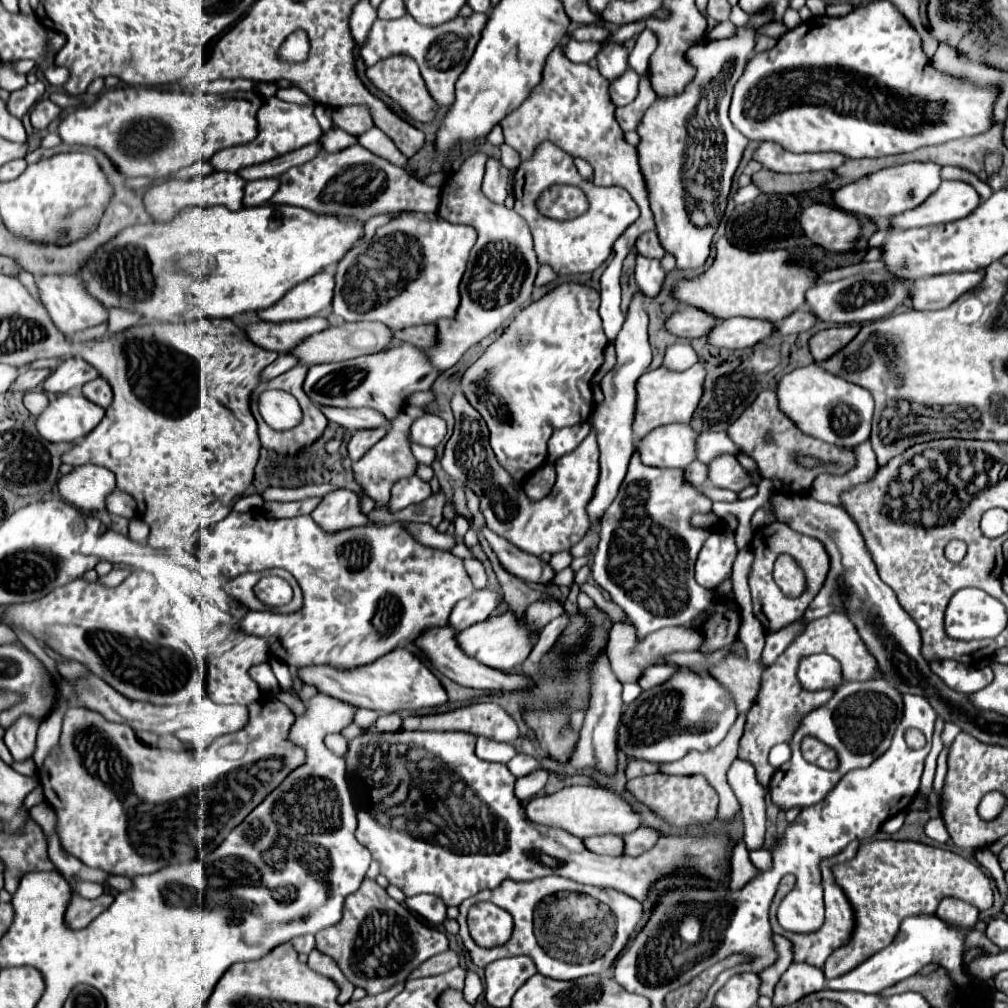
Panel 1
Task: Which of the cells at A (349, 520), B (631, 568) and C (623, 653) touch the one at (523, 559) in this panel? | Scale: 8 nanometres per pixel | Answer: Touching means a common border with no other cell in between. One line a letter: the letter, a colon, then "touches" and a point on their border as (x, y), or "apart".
A: apart
B: apart
C: apart

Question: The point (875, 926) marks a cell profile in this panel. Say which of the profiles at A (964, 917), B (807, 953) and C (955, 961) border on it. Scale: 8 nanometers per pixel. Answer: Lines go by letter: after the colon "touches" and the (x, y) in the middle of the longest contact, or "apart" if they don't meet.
A: touches (969, 903)
B: touches (848, 901)
C: touches (883, 947)

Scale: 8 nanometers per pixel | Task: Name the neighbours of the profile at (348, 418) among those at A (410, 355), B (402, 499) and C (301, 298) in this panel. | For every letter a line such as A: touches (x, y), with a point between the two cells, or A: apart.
A: touches (358, 407)
B: apart
C: apart

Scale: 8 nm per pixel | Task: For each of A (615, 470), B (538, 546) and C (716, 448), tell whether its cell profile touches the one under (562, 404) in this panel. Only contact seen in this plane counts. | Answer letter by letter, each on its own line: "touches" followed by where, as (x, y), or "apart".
A: touches (593, 411)
B: touches (488, 436)
C: apart

